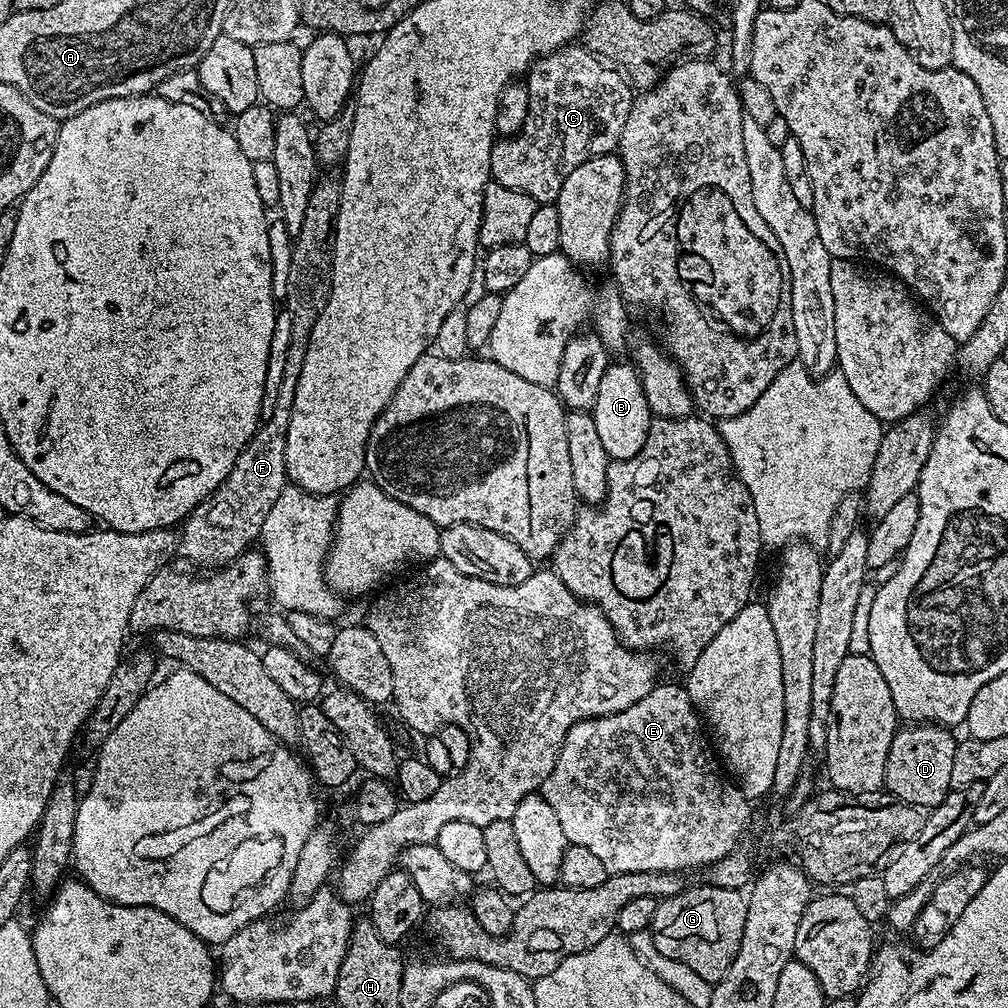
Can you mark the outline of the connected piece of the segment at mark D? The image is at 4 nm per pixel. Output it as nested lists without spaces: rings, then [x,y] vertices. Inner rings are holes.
[[[912,722],[897,731],[894,742],[890,742],[890,754],[886,758],[884,771],[884,788],[897,800],[905,800],[907,804],[915,804],[918,808],[931,810],[937,808],[946,798],[950,790],[950,770],[954,766],[957,737],[952,737],[943,724],[931,722]]]

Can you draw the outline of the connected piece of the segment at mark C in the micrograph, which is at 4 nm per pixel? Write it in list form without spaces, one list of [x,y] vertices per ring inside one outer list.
[[[583,46],[551,52],[543,64],[526,80],[530,94],[526,126],[516,136],[497,139],[490,154],[491,179],[530,194],[537,205],[555,204],[562,182],[582,162],[617,151],[634,99],[633,85],[624,73]]]

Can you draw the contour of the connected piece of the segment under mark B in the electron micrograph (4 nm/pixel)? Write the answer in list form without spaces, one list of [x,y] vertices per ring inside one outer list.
[[[609,363],[606,374],[602,374],[602,383],[598,385],[598,402],[594,402],[590,411],[609,461],[629,460],[634,458],[634,454],[638,454],[638,450],[642,450],[654,413],[646,402],[640,373],[631,363]]]

